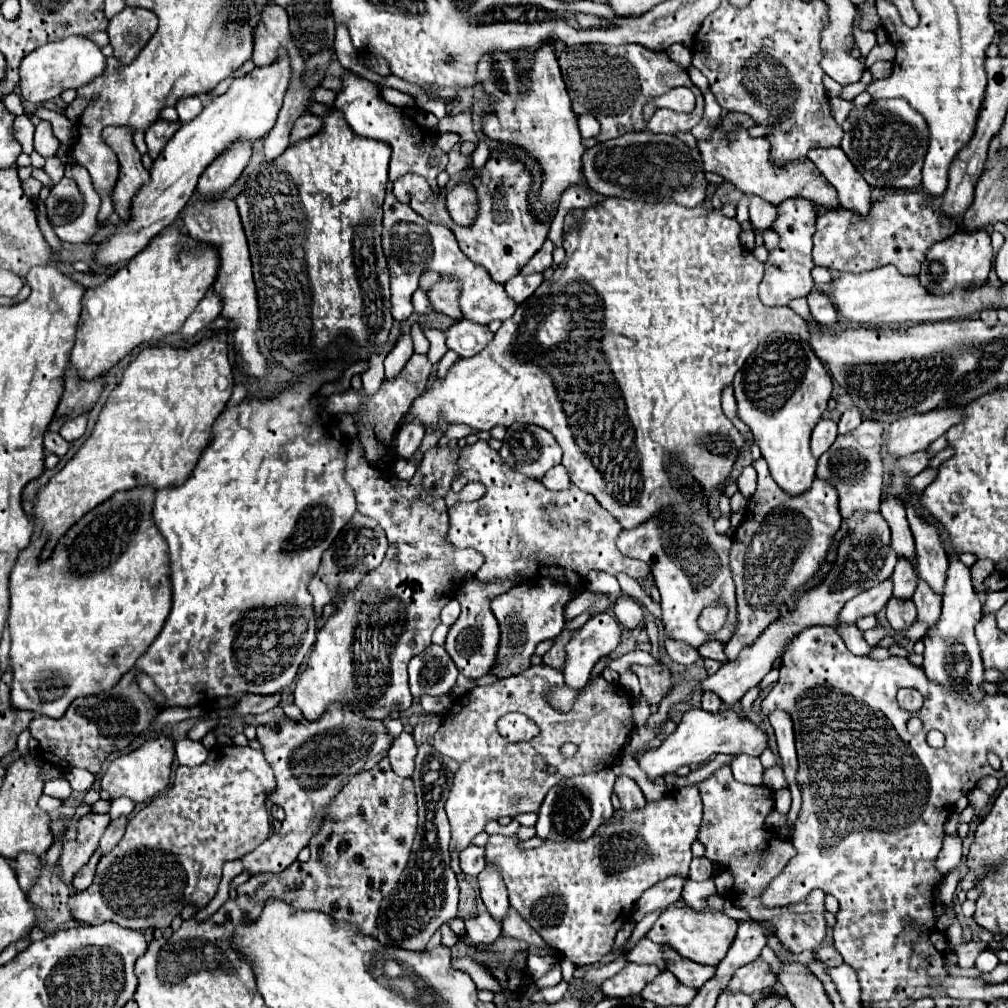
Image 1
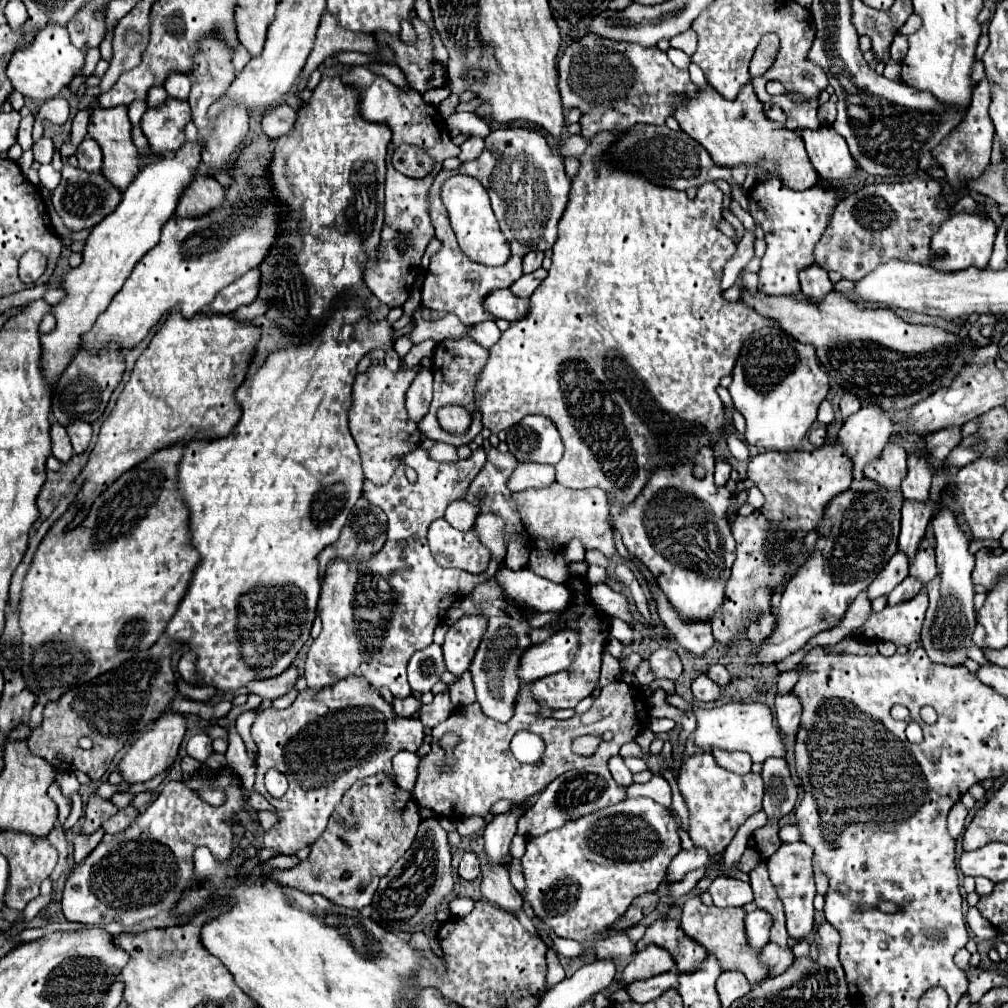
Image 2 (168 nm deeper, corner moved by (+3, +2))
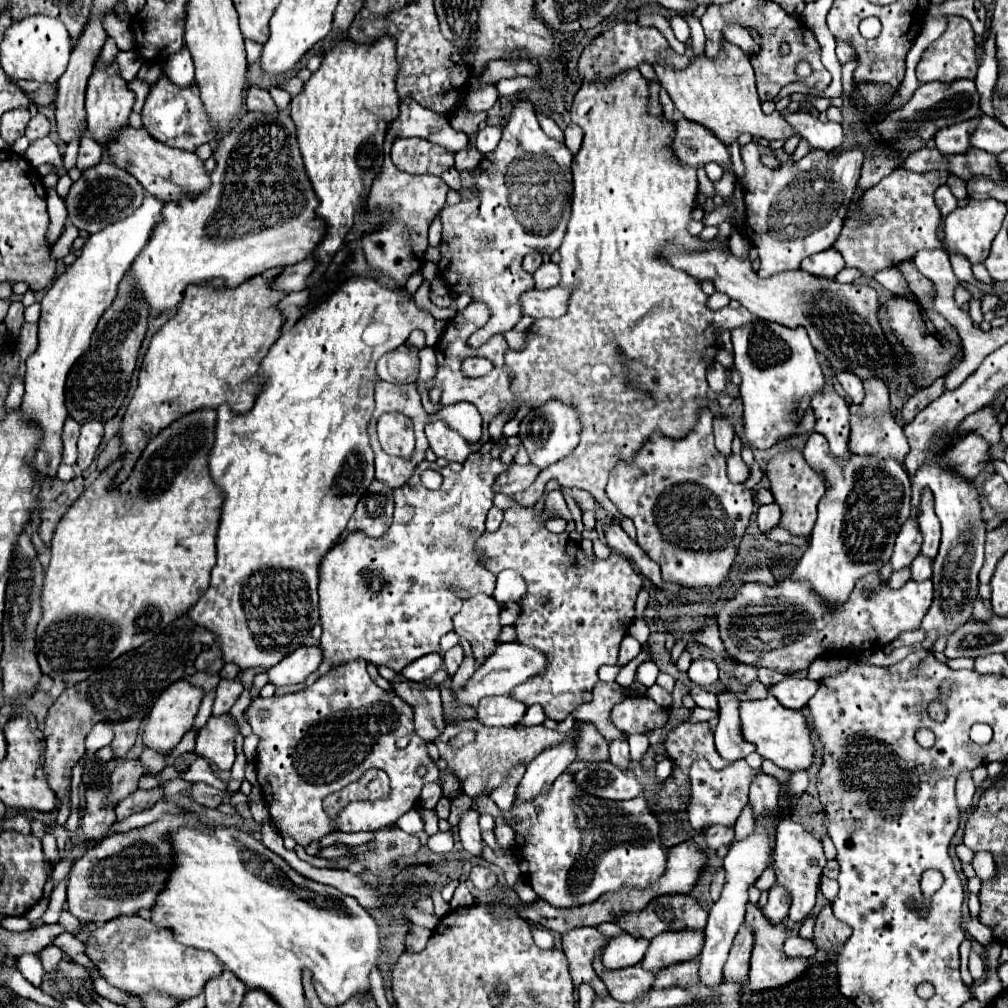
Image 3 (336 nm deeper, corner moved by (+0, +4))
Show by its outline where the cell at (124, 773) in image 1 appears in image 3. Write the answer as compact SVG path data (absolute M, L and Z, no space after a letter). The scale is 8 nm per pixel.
M184 678L178 680L178 684L172 684L170 688L166 688L166 692L162 692L162 696L154 702L154 708L150 710L150 716L148 716L148 722L146 722L146 728L144 728L146 748L158 750L158 752L172 750L182 740L182 736L192 728L202 698L204 698L202 688L190 684Z

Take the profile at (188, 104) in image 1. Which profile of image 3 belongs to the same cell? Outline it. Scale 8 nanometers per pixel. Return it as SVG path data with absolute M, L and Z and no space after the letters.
M186 46L182 52L176 52L170 56L164 64L164 74L176 84L176 86L190 86L194 82L194 60L190 52L186 52Z

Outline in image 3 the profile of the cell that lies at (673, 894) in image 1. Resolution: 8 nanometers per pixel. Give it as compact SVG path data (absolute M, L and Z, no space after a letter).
M720 824L710 826L708 832L704 834L704 838L706 838L708 850L718 850L720 846L728 846L734 840L734 826L730 826L730 828L722 828Z

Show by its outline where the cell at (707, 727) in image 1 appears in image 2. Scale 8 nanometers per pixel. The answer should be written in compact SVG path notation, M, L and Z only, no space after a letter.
M727 702L717 708L693 708L697 726L693 730L693 742L699 750L741 750L751 756L753 762L765 762L769 756L785 756L779 728L773 722L773 714L765 704L739 704Z

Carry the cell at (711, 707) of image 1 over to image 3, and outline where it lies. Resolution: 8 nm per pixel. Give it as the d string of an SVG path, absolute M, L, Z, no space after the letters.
M698 658L690 664L688 668L688 676L696 686L702 688L712 688L718 682L718 668L712 660L708 658Z

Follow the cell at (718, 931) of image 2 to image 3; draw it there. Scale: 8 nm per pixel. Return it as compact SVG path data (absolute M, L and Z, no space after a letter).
M748 904L746 908L746 922L750 924L750 928L754 930L754 950L752 950L752 962L750 962L750 988L754 992L760 990L772 990L772 988L782 988L794 980L798 980L798 976L806 970L806 964L810 964L810 960L802 960L802 958L790 958L782 952L782 944L788 938L786 936L786 926L784 924L770 924L760 908L756 904Z

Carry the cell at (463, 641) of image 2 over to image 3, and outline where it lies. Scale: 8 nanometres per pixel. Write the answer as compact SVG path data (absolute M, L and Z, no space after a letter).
M454 646L450 648L448 652L444 652L444 662L446 662L446 670L450 674L454 674L458 670L458 666L462 664L462 658L464 658L464 650L462 646Z

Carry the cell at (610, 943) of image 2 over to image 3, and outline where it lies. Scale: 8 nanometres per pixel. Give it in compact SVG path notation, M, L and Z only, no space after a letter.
M574 928L566 934L562 934L562 950L568 958L570 976L574 982L574 988L582 983L592 983L595 979L597 994L601 998L609 996L609 992L592 968L592 958L598 950L606 946L606 938L596 928Z

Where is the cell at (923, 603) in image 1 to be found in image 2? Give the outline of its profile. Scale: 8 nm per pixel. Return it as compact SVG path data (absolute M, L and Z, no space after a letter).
M923 538L919 552L915 554L915 558L909 564L909 576L917 578L923 588L929 586L929 582L933 582L933 578L937 576L937 568L935 568L935 552L929 548L927 538Z

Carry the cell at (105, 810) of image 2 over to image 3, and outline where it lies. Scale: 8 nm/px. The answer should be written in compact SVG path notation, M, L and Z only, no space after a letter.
M122 760L122 762L118 762L116 770L112 772L110 800L118 802L124 796L132 794L138 788L138 780L140 780L142 774L146 774L146 768L140 764L140 760Z

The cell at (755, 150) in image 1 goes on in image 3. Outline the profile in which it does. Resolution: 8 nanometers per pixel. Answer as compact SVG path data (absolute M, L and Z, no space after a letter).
M728 40L722 42L718 60L710 60L706 54L700 54L692 56L690 68L682 68L682 72L674 72L674 68L662 68L662 64L654 64L654 70L678 112L682 112L688 120L712 130L726 146L736 142L744 132L752 136L764 136L766 140L782 140L796 134L796 130L778 112L770 116L762 112L750 58Z

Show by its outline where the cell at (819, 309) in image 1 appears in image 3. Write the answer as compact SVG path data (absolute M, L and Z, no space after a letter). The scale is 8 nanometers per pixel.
M828 248L826 252L820 252L802 260L802 270L822 278L834 278L842 268L844 268L842 254L834 248Z

